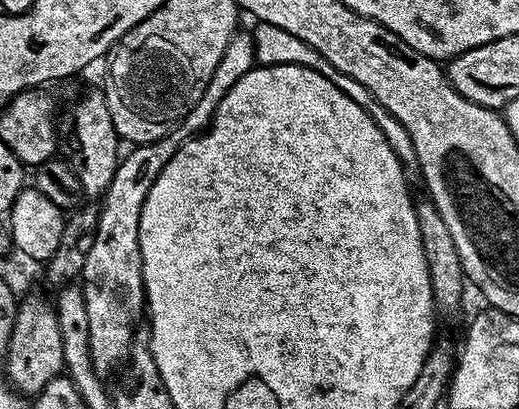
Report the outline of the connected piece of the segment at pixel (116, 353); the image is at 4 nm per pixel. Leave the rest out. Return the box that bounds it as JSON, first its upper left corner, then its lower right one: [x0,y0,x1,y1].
[81,31,256,374]

